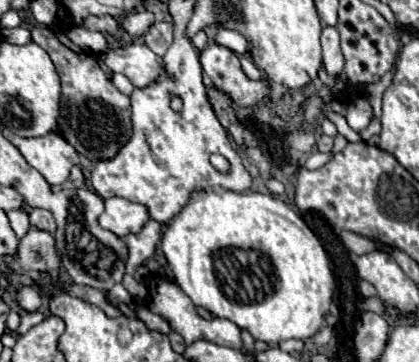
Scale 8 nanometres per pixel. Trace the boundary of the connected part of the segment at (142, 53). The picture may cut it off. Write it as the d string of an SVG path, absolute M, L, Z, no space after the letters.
M143 41L111 47L97 55L113 73L123 73L135 87L147 87L161 73L161 57L157 57Z

